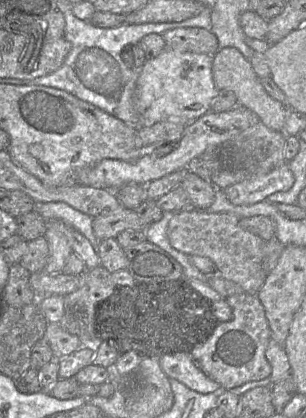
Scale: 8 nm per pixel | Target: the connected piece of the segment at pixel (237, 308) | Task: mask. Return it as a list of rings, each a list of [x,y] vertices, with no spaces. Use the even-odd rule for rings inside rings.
[[[242,293],[225,298],[232,308],[233,317],[221,323],[211,338],[203,345],[195,347],[191,353],[195,364],[221,388],[227,390],[246,382],[269,377],[272,368],[265,356],[272,333],[264,308],[257,295]]]

